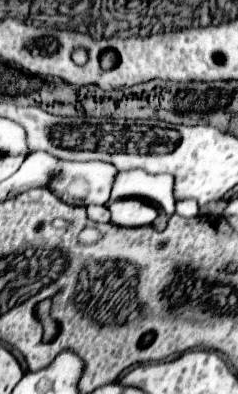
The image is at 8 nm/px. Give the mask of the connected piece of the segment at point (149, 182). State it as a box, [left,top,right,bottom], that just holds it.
[109,170,175,216]

